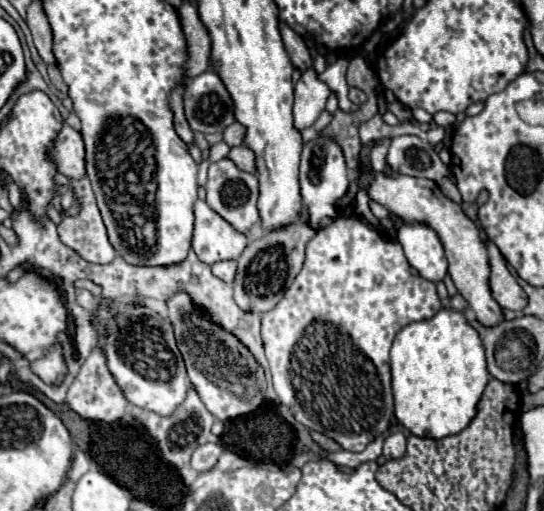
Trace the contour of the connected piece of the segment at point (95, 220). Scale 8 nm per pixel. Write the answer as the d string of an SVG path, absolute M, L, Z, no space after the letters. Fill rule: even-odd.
M82 177L82 179L68 179L68 181L70 181L70 187L74 189L74 199L80 203L80 211L74 217L60 213L62 215L62 221L58 223L58 237L60 237L60 241L64 245L68 245L70 249L74 249L88 263L102 263L102 265L104 263L112 263L114 257L116 257L116 249L108 241L106 227L104 227L100 211L96 207L96 199L94 199L90 181L86 177Z

